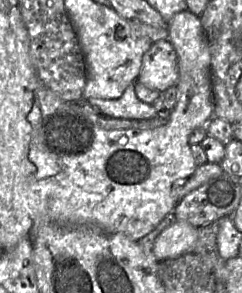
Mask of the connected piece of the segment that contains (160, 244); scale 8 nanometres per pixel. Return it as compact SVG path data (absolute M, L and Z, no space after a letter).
M174 219L155 239L152 252L159 262L177 258L191 252L197 239L197 227Z

